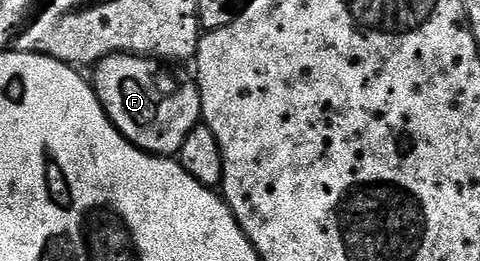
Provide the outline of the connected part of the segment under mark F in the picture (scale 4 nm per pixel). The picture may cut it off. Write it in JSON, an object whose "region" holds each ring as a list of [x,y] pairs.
{"region":[[[107,55],[95,64],[90,82],[108,120],[128,142],[150,155],[176,157],[182,141],[190,137],[190,129],[201,122],[200,91],[195,78],[172,76],[164,67],[167,66],[161,60],[143,55]]]}

